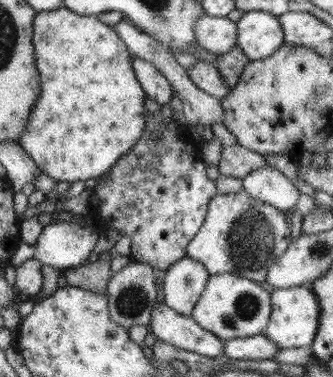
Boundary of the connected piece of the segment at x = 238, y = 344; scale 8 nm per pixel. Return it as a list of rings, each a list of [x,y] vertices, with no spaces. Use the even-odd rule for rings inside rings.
[[[264,333],[252,337],[224,340],[224,354],[230,359],[274,359],[274,355],[281,349],[276,342],[266,338]]]

